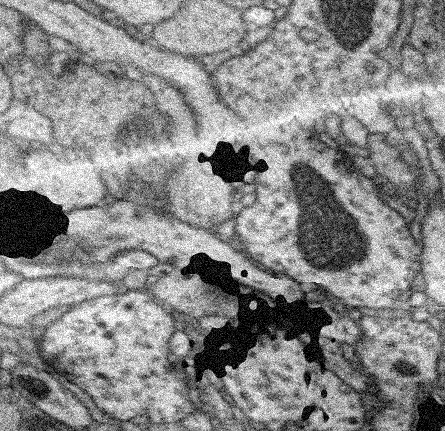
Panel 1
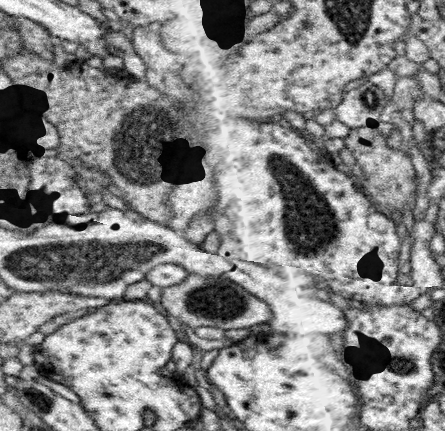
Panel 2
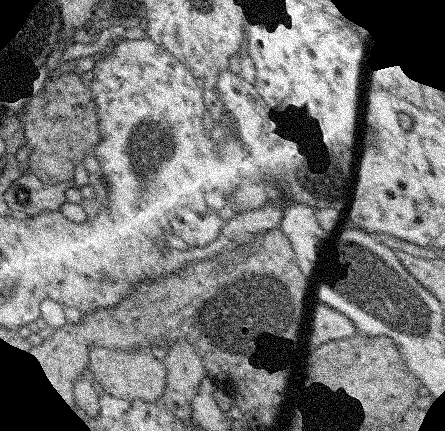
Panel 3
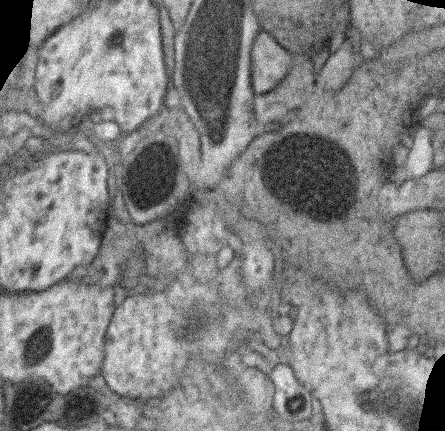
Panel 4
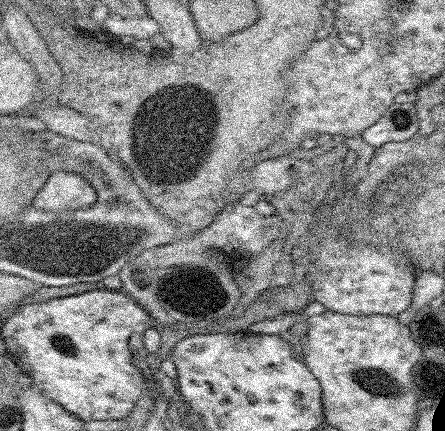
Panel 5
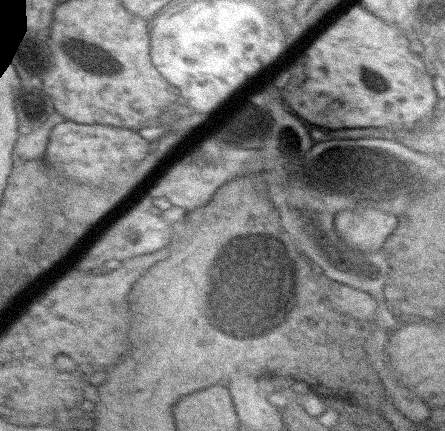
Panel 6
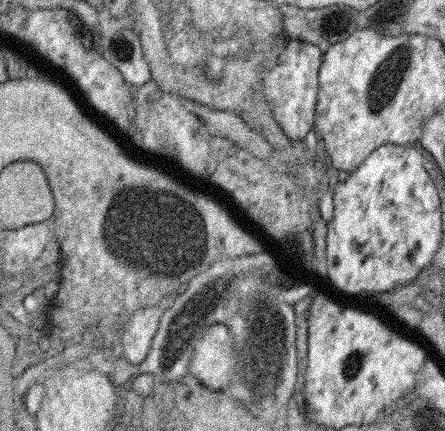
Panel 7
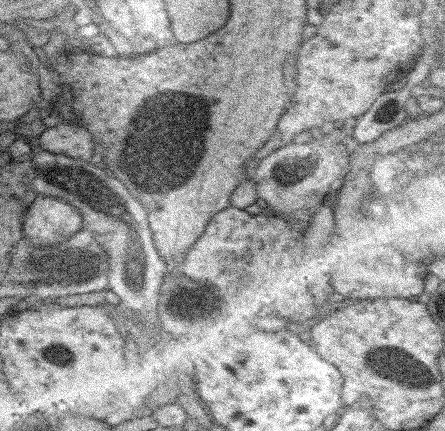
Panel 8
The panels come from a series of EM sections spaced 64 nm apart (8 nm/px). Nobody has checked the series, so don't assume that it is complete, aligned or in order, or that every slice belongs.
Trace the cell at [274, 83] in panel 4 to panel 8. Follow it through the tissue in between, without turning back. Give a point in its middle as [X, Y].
[50, 222]

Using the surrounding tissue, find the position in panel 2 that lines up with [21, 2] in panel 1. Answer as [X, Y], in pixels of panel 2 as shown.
[26, 7]

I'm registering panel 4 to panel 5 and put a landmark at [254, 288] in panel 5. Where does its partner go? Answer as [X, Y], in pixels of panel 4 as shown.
[146, 238]

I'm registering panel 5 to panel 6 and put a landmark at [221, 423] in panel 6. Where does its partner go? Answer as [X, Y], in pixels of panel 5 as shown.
[206, 1]

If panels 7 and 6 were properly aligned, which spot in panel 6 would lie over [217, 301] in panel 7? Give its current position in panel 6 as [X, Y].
[315, 220]

